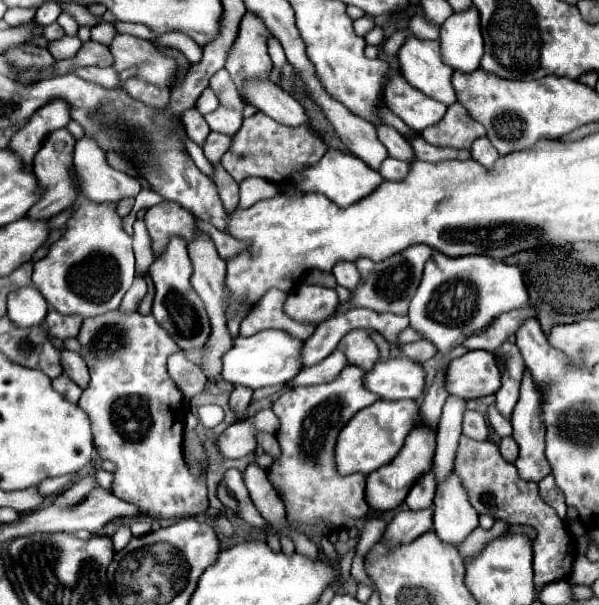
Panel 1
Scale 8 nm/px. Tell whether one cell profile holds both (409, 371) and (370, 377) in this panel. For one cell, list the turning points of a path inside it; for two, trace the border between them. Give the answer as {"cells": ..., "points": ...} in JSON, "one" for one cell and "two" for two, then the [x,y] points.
{"cells":"one","points":[[389,373]]}

